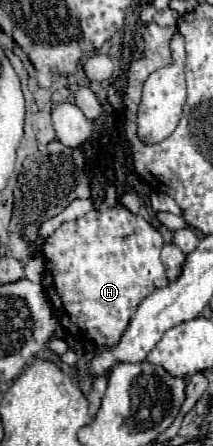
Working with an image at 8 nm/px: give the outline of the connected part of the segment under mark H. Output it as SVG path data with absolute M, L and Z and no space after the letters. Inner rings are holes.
M117 205L107 211L89 211L87 215L63 223L43 245L47 259L45 269L45 291L49 293L51 305L57 311L63 327L73 331L77 337L91 341L97 347L109 347L121 339L121 331L127 327L139 303L151 295L157 287L169 283L165 267L159 259L163 247L163 237L153 229L141 215L133 215L123 205Z

